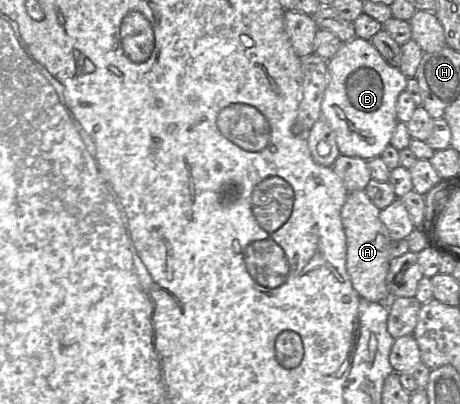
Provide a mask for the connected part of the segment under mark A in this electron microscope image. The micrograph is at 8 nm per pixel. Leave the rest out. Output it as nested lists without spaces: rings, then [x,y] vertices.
[[[364,190],[349,192],[341,210],[346,235],[346,268],[354,290],[370,302],[386,302],[391,298],[386,276],[391,264],[392,238],[379,218],[378,209]]]

